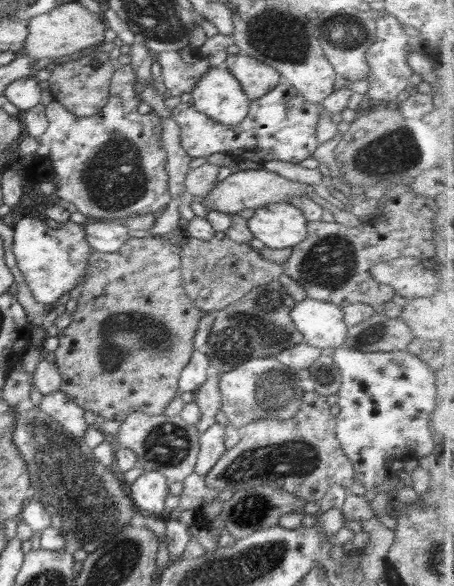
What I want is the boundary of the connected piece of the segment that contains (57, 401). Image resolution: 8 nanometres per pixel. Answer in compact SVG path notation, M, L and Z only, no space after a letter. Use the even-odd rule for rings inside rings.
M61 390L44 394L39 407L72 435L83 437L89 427L83 418L84 410Z

